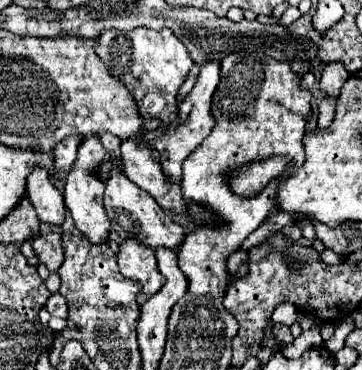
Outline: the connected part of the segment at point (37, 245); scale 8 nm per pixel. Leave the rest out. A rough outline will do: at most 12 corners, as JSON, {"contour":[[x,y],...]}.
{"contour":[[60,233],[32,241],[40,263],[58,271],[64,259]]}

